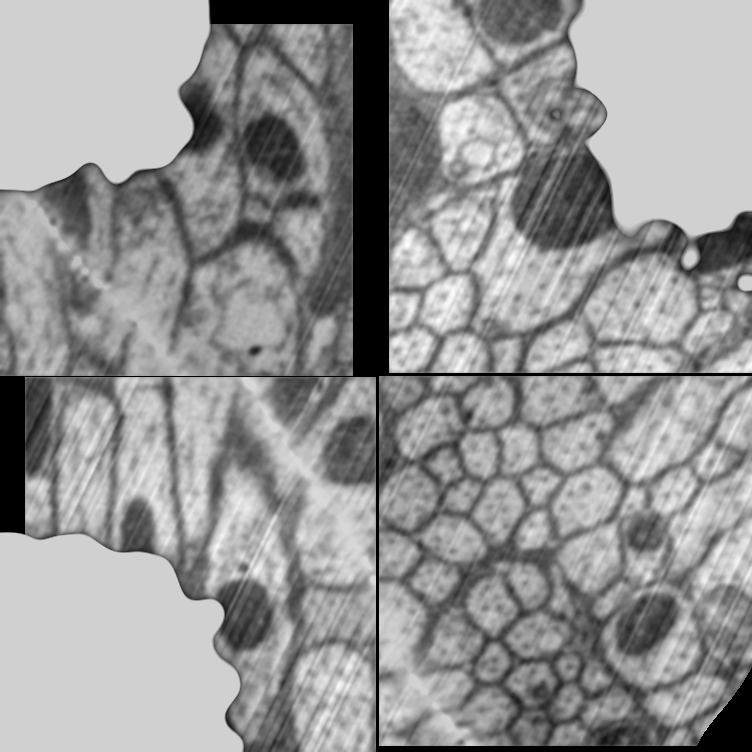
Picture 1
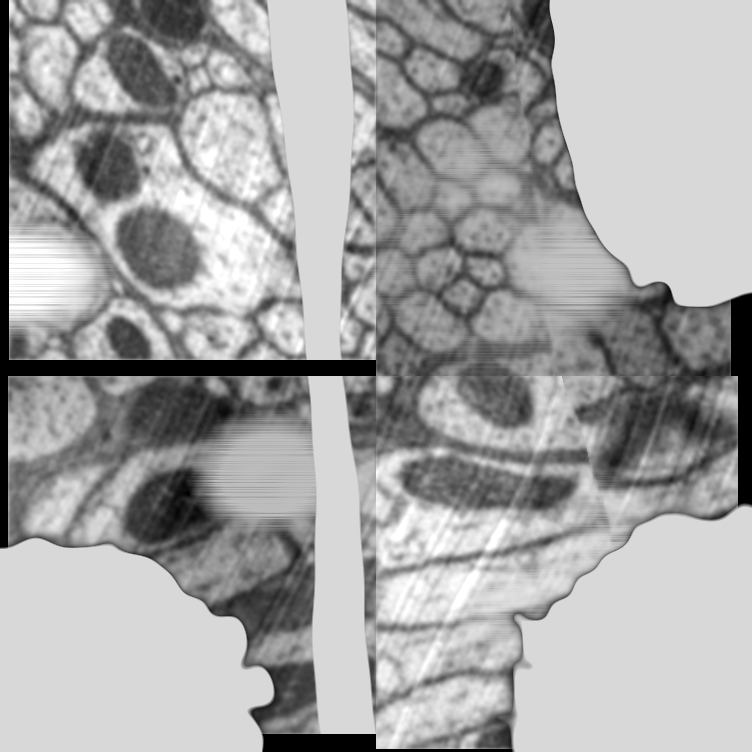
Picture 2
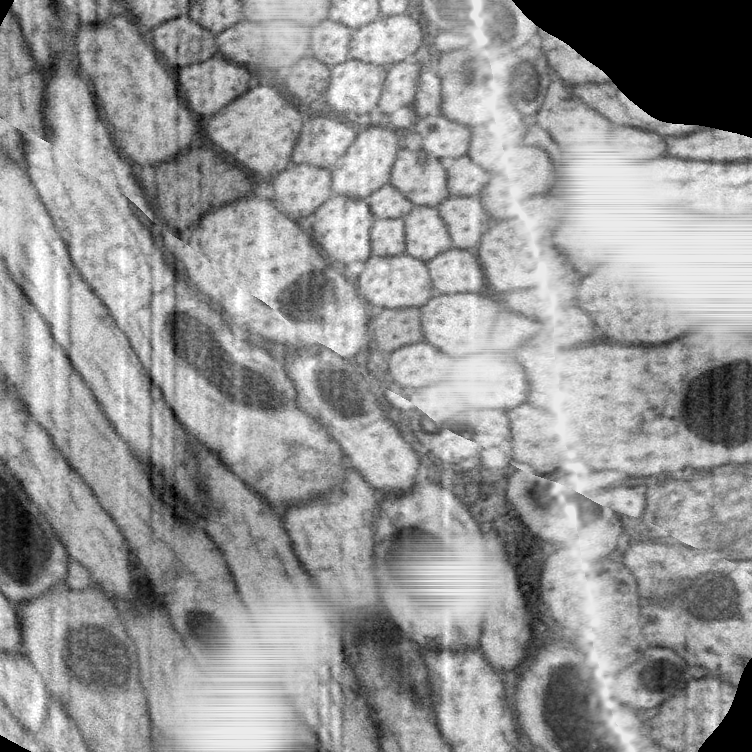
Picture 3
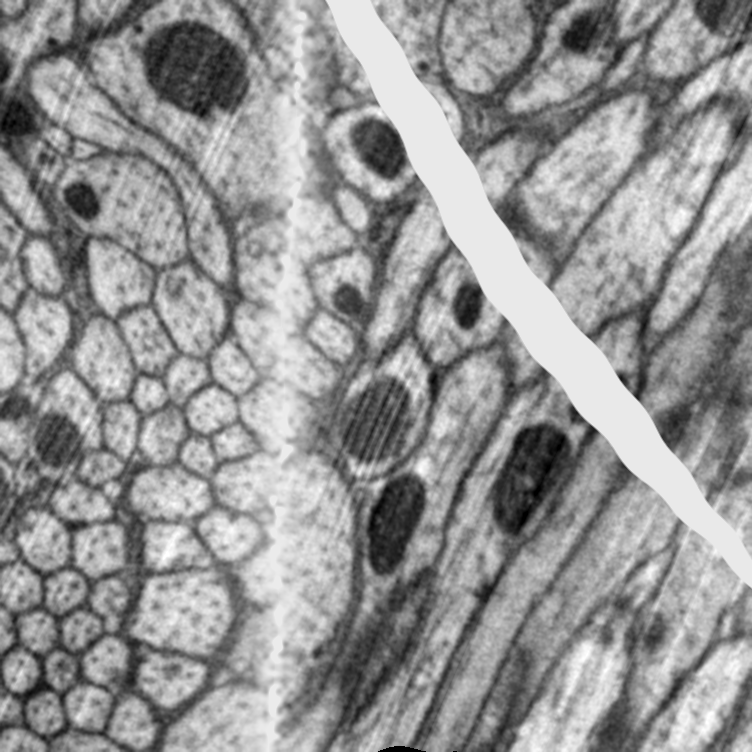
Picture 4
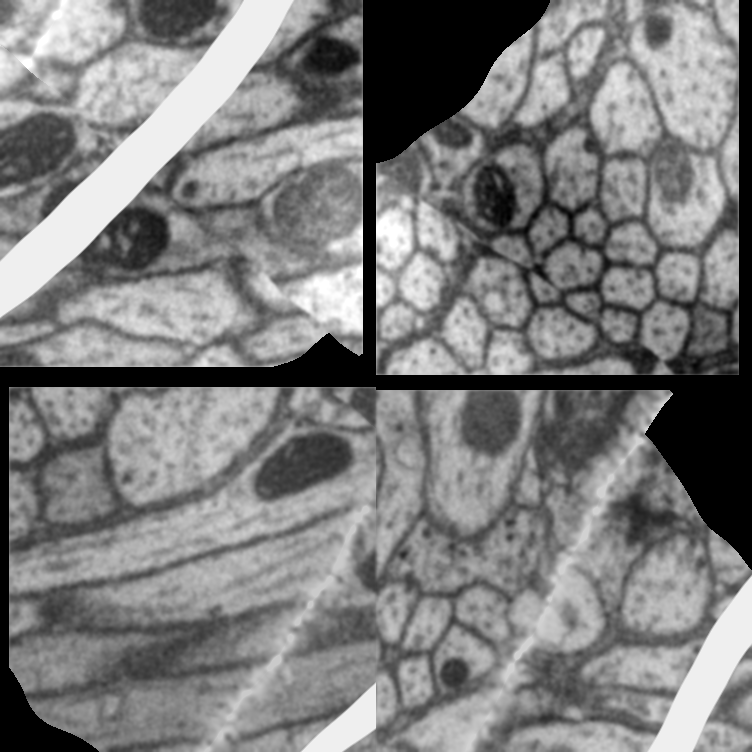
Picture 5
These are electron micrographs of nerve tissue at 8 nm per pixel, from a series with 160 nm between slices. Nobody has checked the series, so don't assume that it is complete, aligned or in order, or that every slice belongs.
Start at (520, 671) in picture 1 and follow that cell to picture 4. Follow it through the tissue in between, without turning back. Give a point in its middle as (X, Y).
(19, 589)

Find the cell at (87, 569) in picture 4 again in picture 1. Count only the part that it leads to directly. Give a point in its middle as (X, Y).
(491, 607)

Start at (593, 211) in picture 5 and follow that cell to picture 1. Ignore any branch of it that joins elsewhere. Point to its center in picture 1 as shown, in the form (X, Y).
(539, 485)

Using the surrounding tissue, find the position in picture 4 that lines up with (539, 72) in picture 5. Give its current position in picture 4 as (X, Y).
(25, 307)

